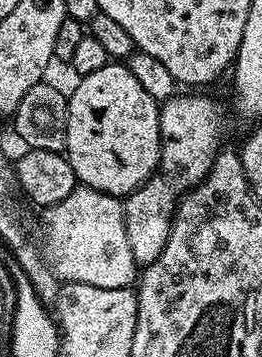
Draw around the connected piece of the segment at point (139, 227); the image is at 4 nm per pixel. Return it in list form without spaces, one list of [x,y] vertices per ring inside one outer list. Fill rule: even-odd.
[[[170,96],[168,100],[162,101],[159,125],[161,150],[158,169],[136,192],[126,197],[123,206],[129,250],[133,250],[133,258],[139,266],[152,264],[161,254],[169,238],[171,219],[175,216],[180,200],[206,178],[215,157],[221,151],[219,112],[207,96]]]

